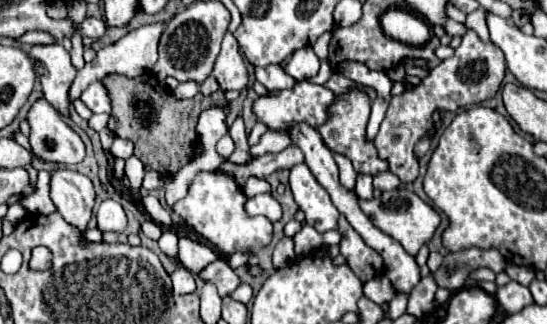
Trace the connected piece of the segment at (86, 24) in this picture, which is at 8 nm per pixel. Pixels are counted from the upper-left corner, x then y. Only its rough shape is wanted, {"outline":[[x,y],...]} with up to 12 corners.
{"outline":[[86,17],[80,23],[82,37],[100,39],[106,31],[102,19]]}

